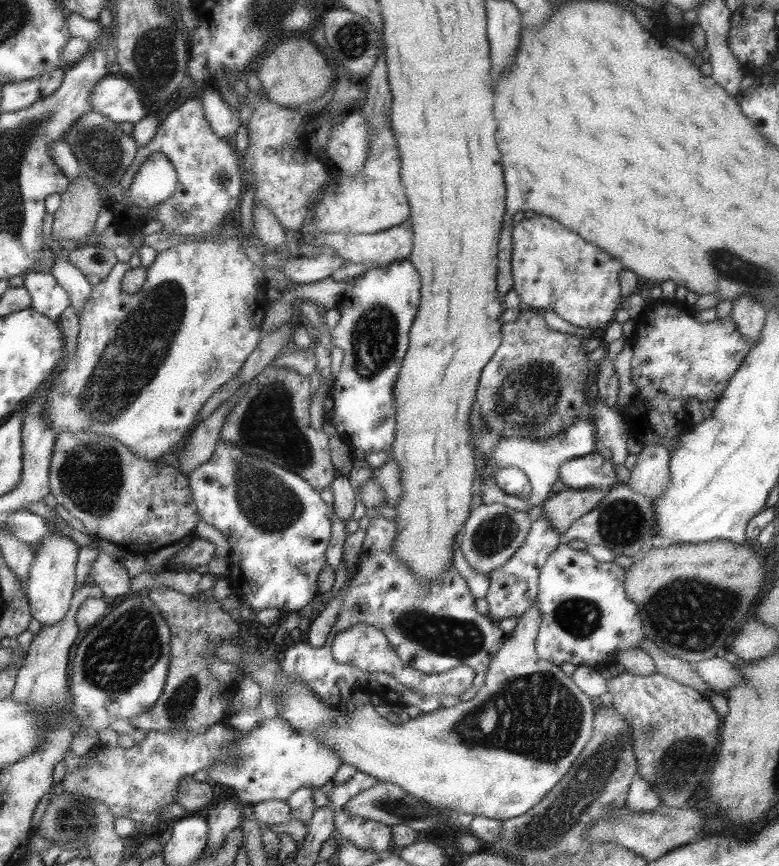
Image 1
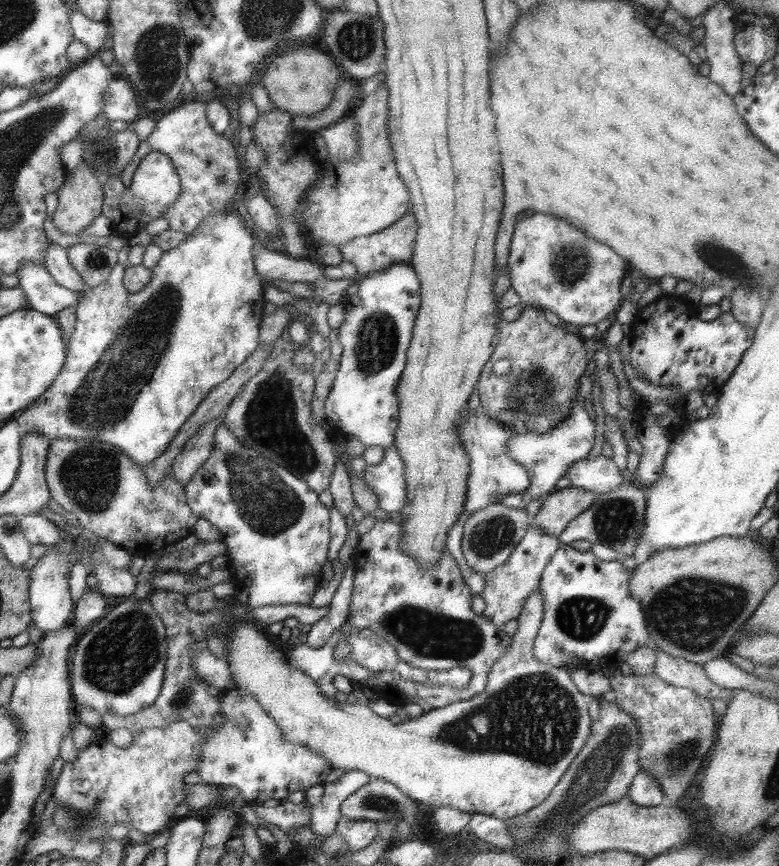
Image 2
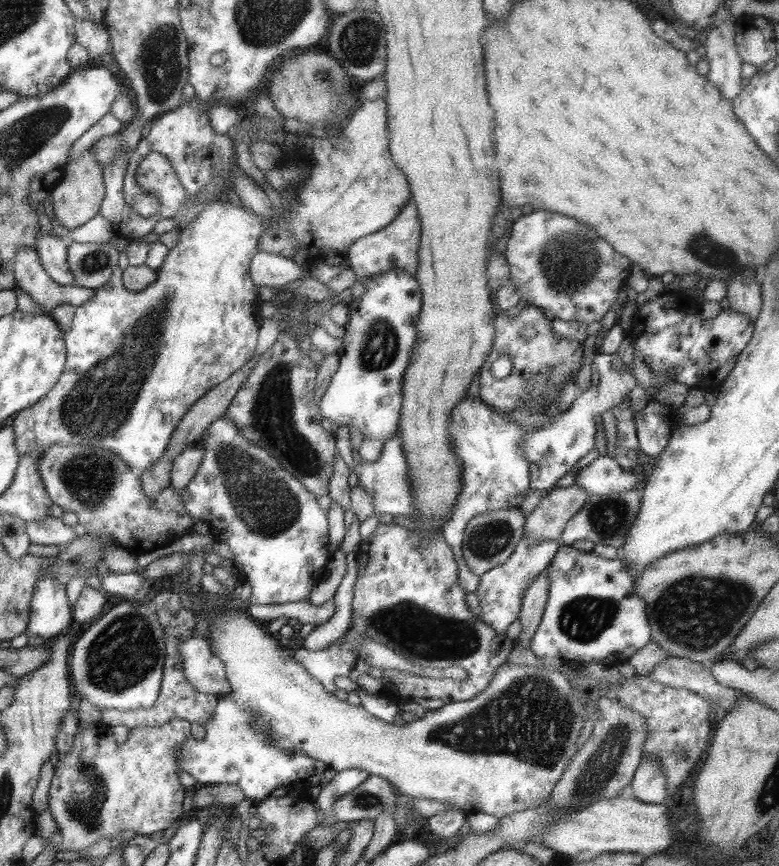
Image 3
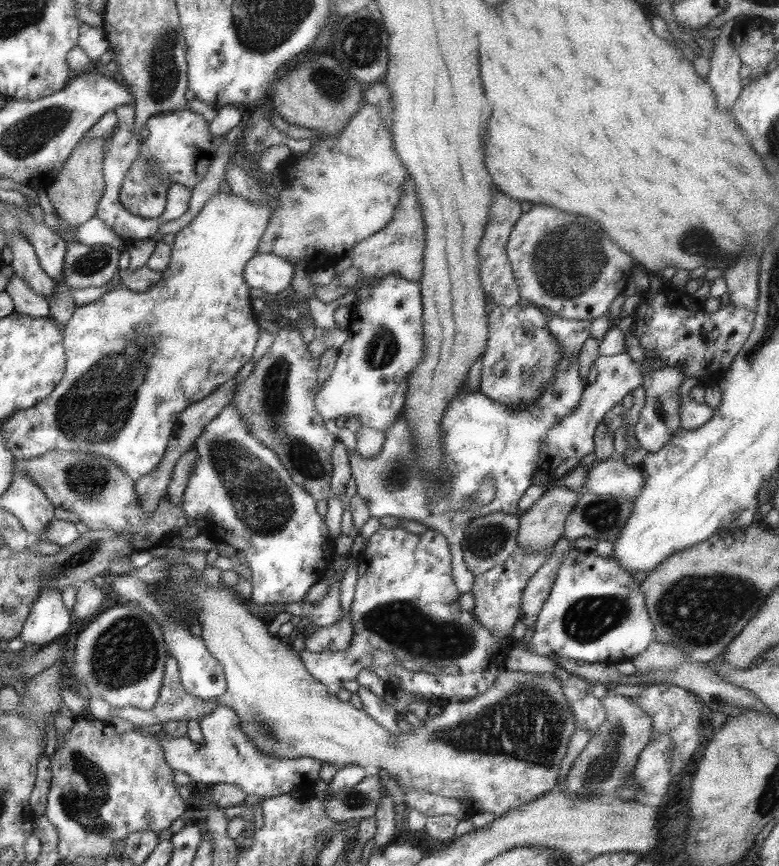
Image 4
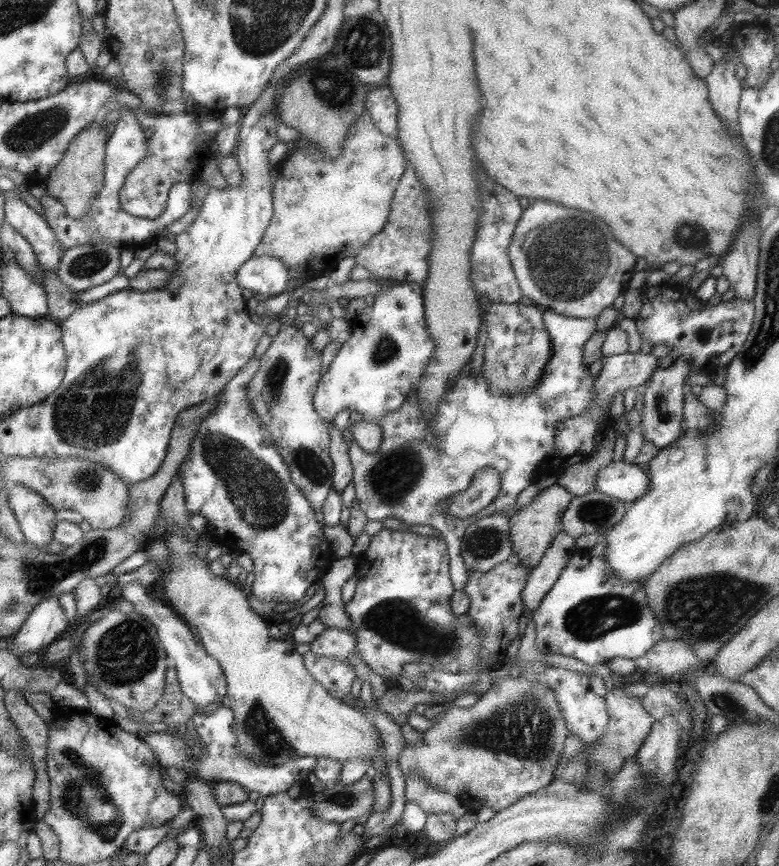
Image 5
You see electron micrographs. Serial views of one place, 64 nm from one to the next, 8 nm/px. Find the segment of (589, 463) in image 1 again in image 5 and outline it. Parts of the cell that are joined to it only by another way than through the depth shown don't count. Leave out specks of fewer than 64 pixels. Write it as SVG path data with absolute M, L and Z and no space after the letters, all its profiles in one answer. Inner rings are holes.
M623 460L599 468L595 476L595 492L611 496L611 500L617 498L625 504L633 504L637 498L647 494L647 490L649 476L641 470L641 466L627 464Z

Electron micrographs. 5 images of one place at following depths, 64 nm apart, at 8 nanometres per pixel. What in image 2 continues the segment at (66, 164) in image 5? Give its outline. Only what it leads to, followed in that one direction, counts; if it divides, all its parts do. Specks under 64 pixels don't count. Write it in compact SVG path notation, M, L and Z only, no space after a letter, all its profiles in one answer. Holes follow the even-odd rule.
M83 160L73 172L65 174L63 182L63 188L55 192L57 210L51 214L53 226L65 236L81 236L81 232L101 216L103 184Z

